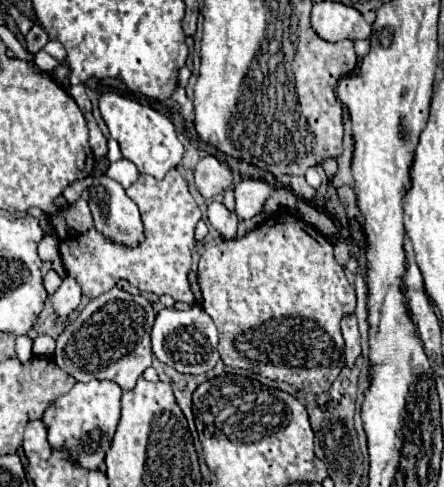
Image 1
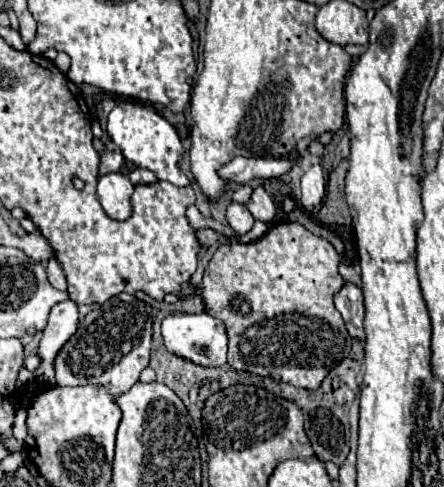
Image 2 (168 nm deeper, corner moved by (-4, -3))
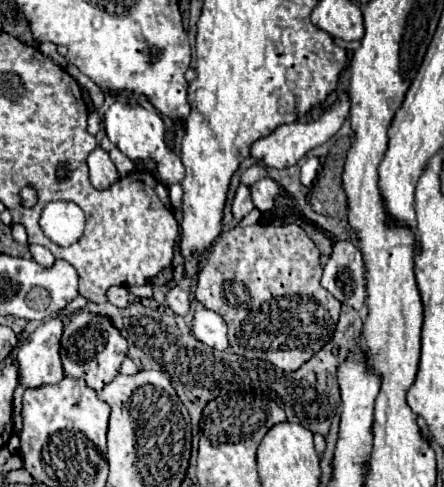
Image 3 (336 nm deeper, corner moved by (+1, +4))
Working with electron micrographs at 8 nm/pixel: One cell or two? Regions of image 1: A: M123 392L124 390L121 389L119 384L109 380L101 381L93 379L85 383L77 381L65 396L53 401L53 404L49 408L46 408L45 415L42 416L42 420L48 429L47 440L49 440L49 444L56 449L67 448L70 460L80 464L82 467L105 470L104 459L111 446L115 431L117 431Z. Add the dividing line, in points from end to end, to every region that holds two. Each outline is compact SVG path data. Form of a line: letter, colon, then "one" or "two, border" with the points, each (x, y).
A: one

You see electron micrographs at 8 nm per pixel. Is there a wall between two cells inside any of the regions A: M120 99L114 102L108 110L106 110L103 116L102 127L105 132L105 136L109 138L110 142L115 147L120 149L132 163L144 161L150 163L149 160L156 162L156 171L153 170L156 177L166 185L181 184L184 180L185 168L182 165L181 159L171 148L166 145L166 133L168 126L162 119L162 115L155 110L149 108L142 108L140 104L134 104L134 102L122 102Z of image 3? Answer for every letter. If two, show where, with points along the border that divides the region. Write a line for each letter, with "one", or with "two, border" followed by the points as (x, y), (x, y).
A: one

